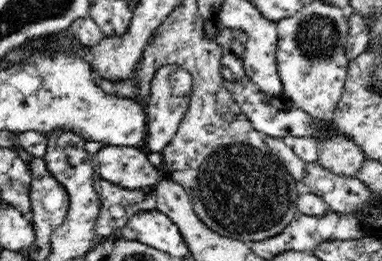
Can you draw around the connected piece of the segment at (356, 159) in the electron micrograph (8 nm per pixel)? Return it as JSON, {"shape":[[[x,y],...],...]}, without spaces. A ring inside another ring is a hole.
{"shape":[[[338,136],[319,143],[317,163],[334,174],[356,177],[365,159],[364,153],[353,140]]]}

